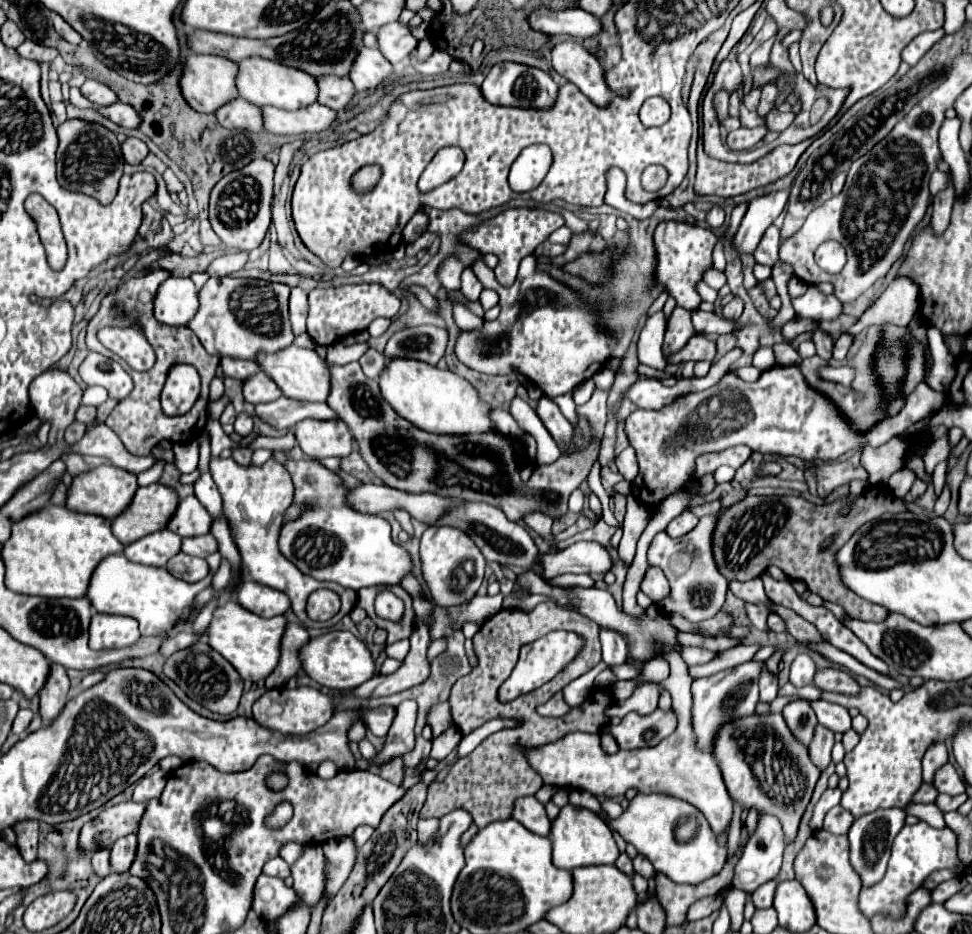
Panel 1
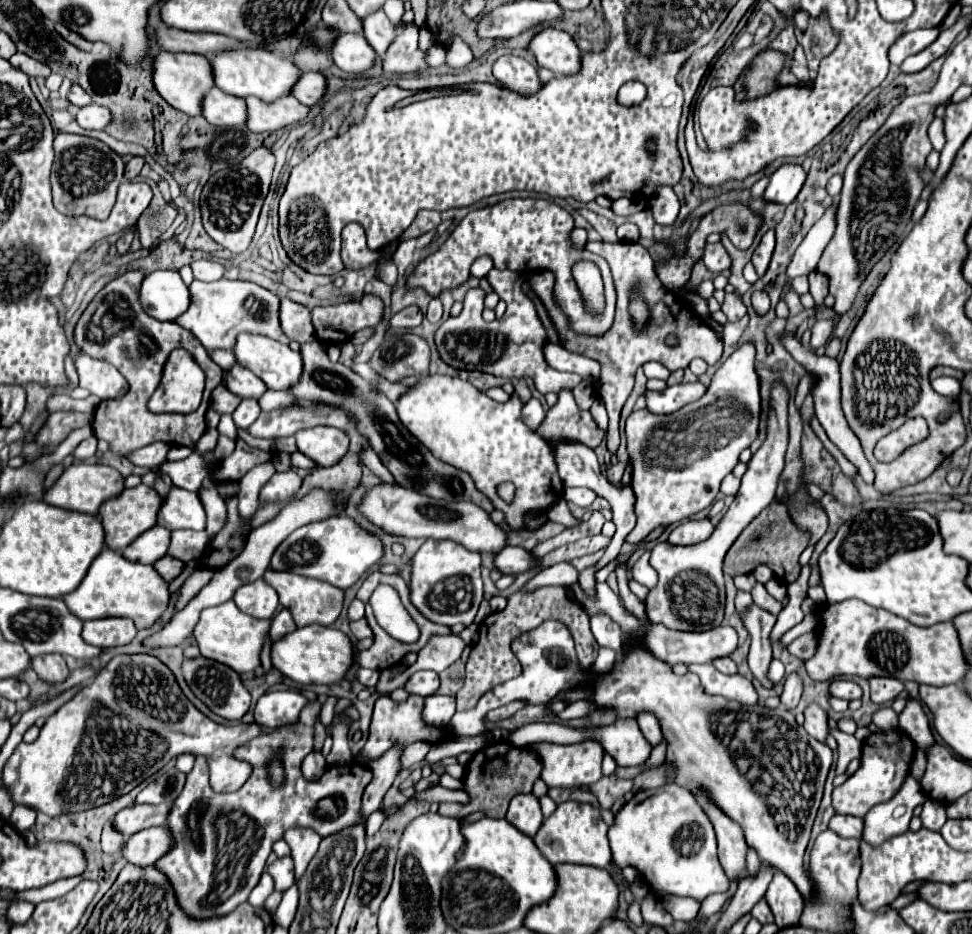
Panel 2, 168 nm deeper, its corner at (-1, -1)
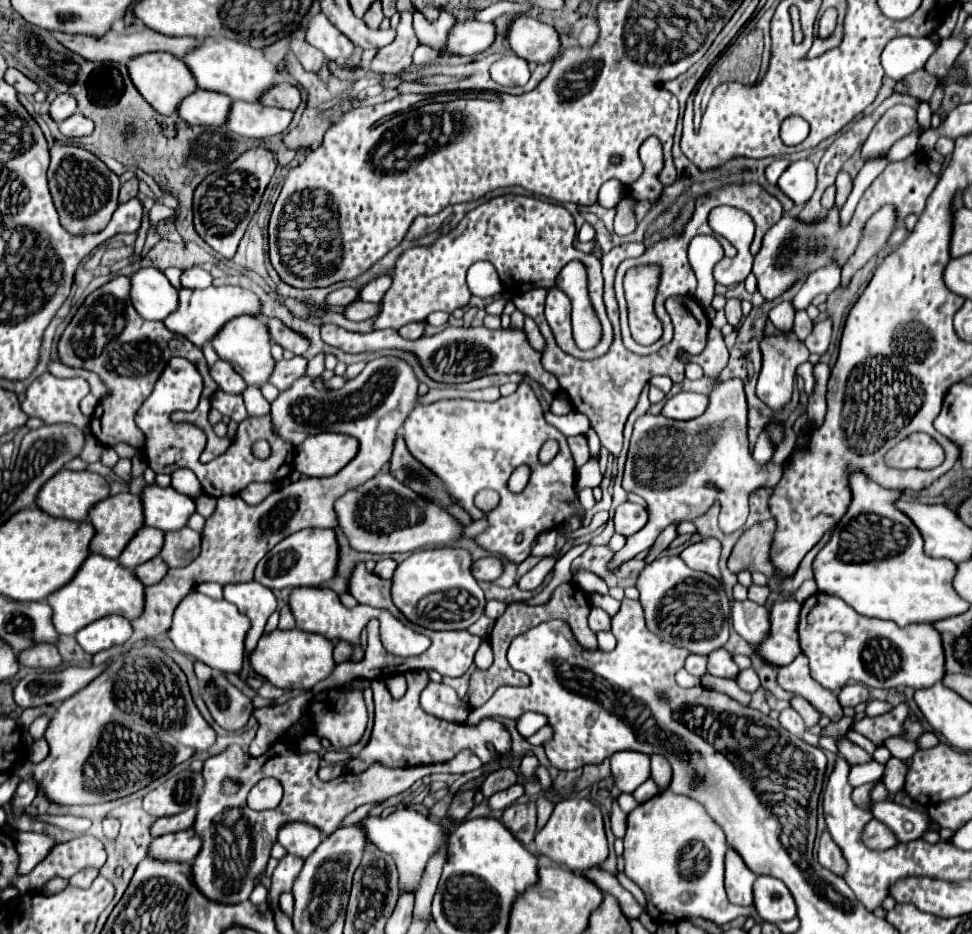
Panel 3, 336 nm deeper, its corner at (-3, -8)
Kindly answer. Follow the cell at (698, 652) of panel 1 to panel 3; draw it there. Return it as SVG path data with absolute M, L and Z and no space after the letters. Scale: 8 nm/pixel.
M750 668L750 670L740 670L738 676L734 678L736 684L746 690L746 692L754 692L758 686L760 686L760 680L758 680L758 674Z

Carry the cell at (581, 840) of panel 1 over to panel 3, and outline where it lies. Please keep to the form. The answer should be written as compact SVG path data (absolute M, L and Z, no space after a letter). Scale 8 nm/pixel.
M564 798L556 804L550 820L534 838L538 856L546 856L552 864L564 866L574 872L584 872L600 866L608 858L608 840L604 834L602 812L590 800Z

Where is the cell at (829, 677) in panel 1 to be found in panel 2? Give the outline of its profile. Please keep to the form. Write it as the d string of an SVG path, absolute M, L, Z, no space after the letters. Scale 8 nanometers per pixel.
M836 679L830 683L830 693L838 699L846 699L846 701L852 701L852 699L860 699L862 697L862 689L850 681L850 679Z

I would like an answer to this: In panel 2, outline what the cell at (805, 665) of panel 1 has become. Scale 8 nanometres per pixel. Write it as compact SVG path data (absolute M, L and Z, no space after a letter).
M792 673L786 683L784 683L784 691L780 695L780 703L784 709L792 711L798 701L800 701L800 695L802 695L802 681L800 681L800 675L798 673Z

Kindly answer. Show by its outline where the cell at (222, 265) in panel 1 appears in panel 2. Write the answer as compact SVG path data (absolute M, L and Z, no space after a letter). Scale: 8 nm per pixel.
M212 259L194 261L194 263L190 263L190 267L192 267L194 279L198 279L198 281L216 281L224 275L224 265L218 261L212 261Z

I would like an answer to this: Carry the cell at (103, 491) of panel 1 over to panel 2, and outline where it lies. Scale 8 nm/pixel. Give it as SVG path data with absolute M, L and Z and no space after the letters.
M74 463L68 469L64 469L64 473L58 477L58 481L48 491L44 491L44 501L54 507L88 513L88 515L98 515L100 505L106 499L118 495L122 489L124 489L124 477L116 469L100 465L100 463L94 463L94 465Z

